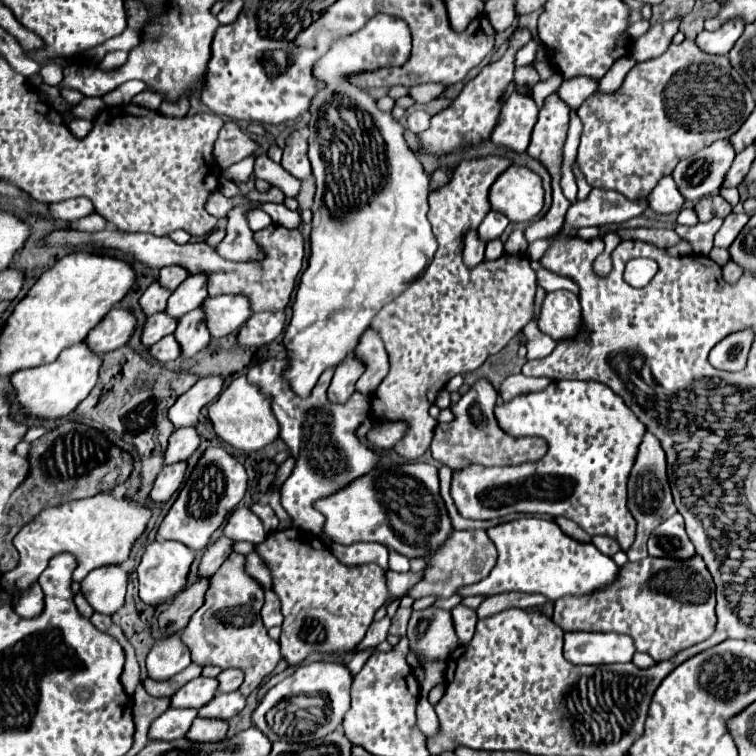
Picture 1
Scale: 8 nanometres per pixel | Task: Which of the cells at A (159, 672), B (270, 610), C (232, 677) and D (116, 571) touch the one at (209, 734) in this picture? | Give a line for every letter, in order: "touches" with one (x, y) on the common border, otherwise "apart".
A: apart
B: apart
C: apart
D: apart

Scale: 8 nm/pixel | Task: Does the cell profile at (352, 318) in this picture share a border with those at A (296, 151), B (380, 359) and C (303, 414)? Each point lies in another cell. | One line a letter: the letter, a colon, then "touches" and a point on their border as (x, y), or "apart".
A: touches (309, 160)
B: touches (359, 338)
C: touches (289, 383)

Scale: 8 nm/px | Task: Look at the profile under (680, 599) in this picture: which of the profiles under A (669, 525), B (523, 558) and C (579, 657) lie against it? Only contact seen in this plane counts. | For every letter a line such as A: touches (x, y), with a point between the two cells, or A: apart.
A: touches (672, 557)
B: touches (590, 592)
C: touches (606, 632)

